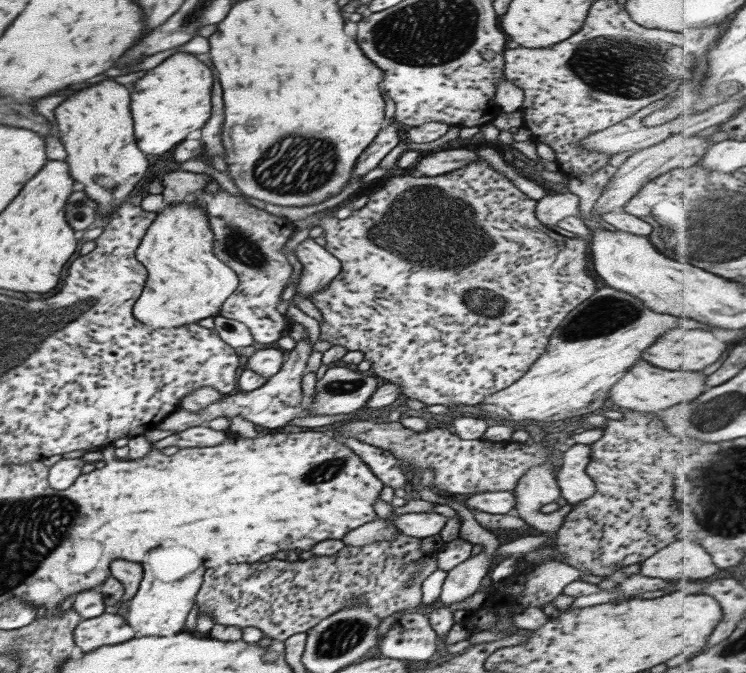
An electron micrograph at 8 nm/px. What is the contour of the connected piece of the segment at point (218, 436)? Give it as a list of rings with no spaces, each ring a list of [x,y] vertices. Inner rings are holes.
[[[205,425],[191,426],[181,432],[172,433],[171,435],[158,440],[152,444],[155,450],[161,450],[165,447],[175,446],[181,448],[204,448],[207,446],[219,445],[223,438],[229,434],[228,429],[211,430]]]

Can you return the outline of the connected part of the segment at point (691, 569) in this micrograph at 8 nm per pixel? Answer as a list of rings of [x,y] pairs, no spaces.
[[[677,540],[640,562],[637,574],[674,582],[701,581],[714,578],[717,570],[721,569],[715,566],[713,556],[701,543]]]

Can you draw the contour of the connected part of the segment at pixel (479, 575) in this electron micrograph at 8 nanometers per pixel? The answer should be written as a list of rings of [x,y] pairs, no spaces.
[[[487,529],[479,530],[477,540],[482,547],[481,552],[469,556],[467,560],[446,572],[447,576],[441,586],[437,602],[442,602],[445,606],[457,604],[469,598],[479,588],[479,582],[485,576],[494,551],[499,546],[497,539]]]

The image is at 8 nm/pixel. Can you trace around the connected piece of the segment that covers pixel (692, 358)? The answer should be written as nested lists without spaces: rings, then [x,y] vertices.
[[[671,328],[667,332],[663,332],[647,350],[643,350],[643,358],[645,362],[663,368],[663,370],[691,370],[691,372],[699,372],[711,364],[715,364],[725,352],[727,352],[729,344],[721,342],[715,338],[713,332],[707,330],[681,330],[681,328]]]

